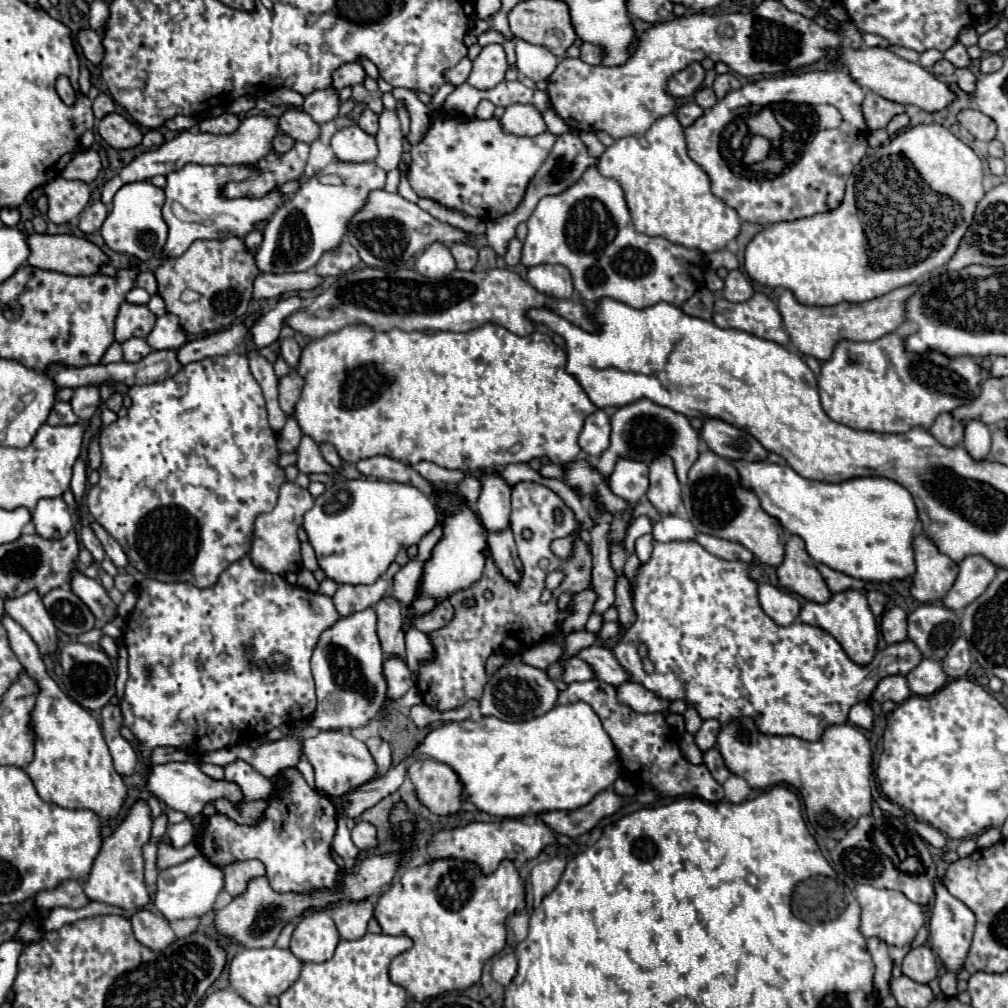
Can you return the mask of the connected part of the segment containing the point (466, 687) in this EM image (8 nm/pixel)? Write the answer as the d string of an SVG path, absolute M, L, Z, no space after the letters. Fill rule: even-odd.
M518 483L512 487L512 497L516 497L516 547L524 563L522 581L518 585L510 585L510 581L506 581L498 573L498 569L494 569L494 561L490 561L488 555L482 579L470 589L458 591L454 593L454 597L450 597L450 603L454 605L454 621L450 621L446 629L430 633L432 645L436 649L436 659L420 667L416 685L422 701L432 709L446 711L460 707L470 699L480 699L482 689L488 681L484 671L486 659L494 651L500 651L500 647L502 653L522 653L532 645L540 643L542 637L546 639L556 629L556 623L566 619L566 611L558 611L558 597L564 591L578 593L590 587L592 553L580 537L576 539L576 549L570 561L558 559L550 549L550 543L554 539L570 535L576 527L572 511L564 505L564 501L540 483ZM556 509L562 511L560 523L556 523L554 519ZM524 529L532 531L530 539L524 539ZM550 571L562 571L566 577L560 587L552 591L552 599L548 603L542 603L540 595L544 591L544 581ZM464 599L474 599L474 605L466 607Z

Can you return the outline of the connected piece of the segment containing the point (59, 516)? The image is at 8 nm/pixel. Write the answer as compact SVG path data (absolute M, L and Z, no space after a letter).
M62 497L38 501L36 515L32 511L32 523L36 533L46 539L62 539L74 527L70 509Z

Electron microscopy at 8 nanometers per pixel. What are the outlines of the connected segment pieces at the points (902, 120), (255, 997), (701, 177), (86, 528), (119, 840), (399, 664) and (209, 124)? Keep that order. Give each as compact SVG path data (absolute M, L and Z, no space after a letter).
M902 113L902 115L894 117L894 119L886 125L886 131L888 131L888 135L896 135L896 133L900 133L900 131L906 129L906 127L908 127L908 115Z
M278 947L242 949L230 961L228 981L230 981L230 987L244 1001L260 1007L260 1005L266 1005L270 1001L270 997L278 997L280 993L284 993L298 979L300 969L302 969L302 963L290 953L290 949L278 949Z
M674 115L660 117L642 137L622 137L614 141L602 153L598 169L604 177L612 177L622 185L638 233L658 235L668 239L674 245L712 253L726 247L728 241L732 241L740 231L740 219L734 213L734 209L730 209L724 201L718 201L718 197L710 193L710 179L700 169L700 165L688 157L684 127L678 125L678 119Z
M84 521L84 525L82 525L82 545L92 553L92 557L96 559L96 561L102 561L104 559L104 549L102 549L102 545L100 545L100 541L94 537L94 531L90 529L90 525L88 525L88 521Z
M138 799L126 811L126 817L114 829L114 833L104 839L102 851L92 865L88 881L84 883L84 893L90 897L90 901L116 905L128 911L140 911L150 903L150 895L144 883L144 859L142 859L142 845L150 839L150 829L152 829L150 807L146 801Z
M388 655L382 663L382 669L384 669L384 679L386 679L388 701L400 699L412 687L412 677L404 659L400 659L398 655Z
M224 113L216 119L202 119L198 123L200 131L206 131L206 133L234 133L238 127L240 127L240 119L236 115L230 115L230 113Z

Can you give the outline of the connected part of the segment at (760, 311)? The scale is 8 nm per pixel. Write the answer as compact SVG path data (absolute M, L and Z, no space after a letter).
M754 293L744 303L730 303L726 299L716 299L714 303L714 319L718 327L722 329L742 329L746 333L752 333L756 337L786 345L788 333L784 331L782 317L776 309L776 305L764 295Z

